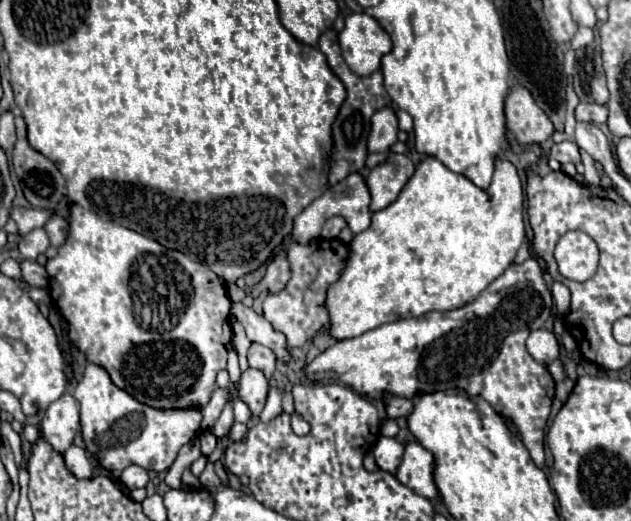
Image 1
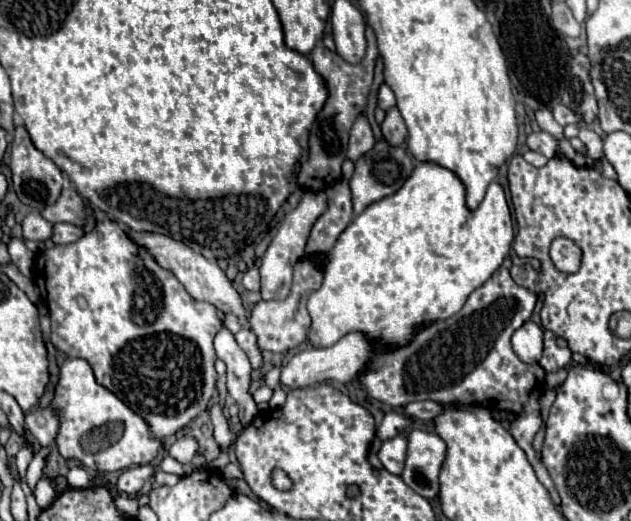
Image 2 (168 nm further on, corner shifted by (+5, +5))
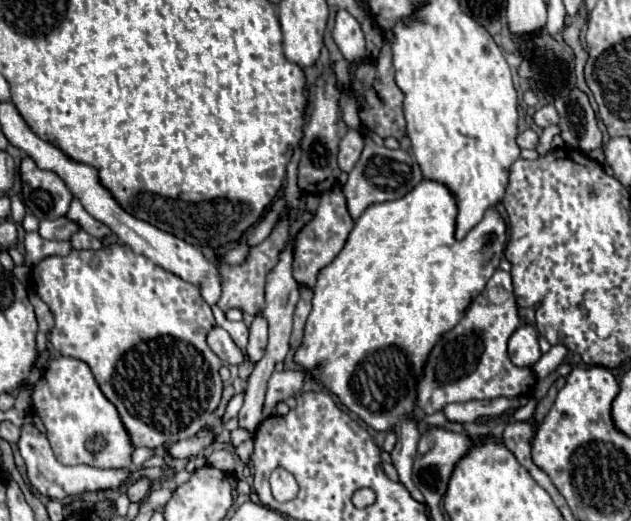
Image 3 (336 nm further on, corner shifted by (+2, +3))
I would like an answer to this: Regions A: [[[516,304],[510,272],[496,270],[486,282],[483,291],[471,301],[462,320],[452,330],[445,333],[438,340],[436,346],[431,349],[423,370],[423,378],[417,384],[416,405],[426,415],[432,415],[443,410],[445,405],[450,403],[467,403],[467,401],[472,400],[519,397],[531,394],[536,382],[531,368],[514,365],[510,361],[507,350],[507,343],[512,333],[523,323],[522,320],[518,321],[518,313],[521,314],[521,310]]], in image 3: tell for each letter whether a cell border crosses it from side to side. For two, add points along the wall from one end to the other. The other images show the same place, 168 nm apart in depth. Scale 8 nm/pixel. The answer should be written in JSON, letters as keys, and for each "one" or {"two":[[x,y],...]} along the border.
{"A":"one"}

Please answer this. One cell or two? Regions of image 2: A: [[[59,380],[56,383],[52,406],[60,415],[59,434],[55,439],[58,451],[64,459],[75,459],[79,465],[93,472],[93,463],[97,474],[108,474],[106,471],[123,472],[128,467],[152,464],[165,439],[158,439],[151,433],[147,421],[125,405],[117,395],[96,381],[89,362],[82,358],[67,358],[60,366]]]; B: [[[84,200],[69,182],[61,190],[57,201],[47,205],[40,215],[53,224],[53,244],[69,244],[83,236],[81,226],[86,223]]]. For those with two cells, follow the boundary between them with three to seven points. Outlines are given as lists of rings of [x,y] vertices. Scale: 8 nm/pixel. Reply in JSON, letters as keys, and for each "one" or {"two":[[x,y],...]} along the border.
{"A":"one","B":{"two":[[53,224],[64,221],[71,222],[80,227]]}}

